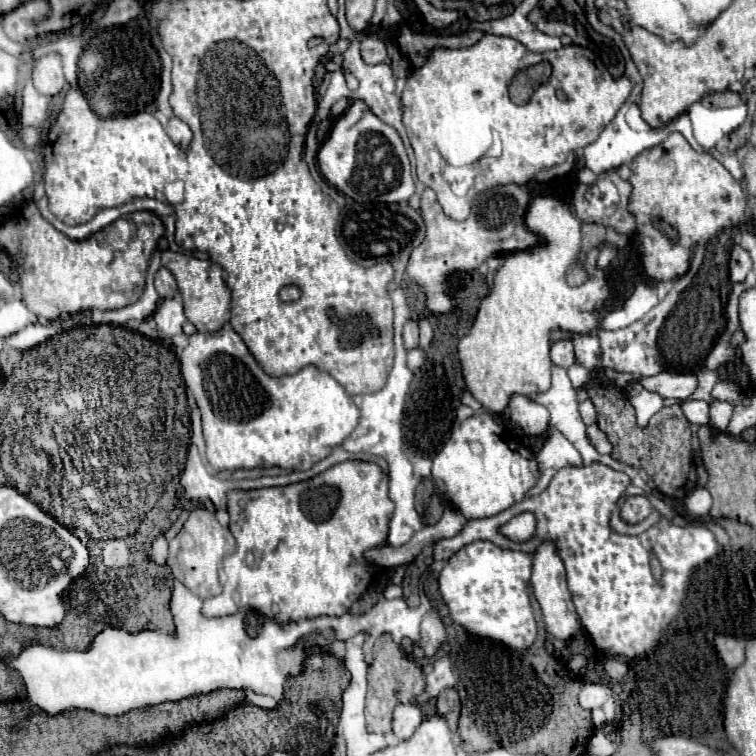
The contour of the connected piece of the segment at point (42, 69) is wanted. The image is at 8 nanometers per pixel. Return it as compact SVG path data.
M48 54L40 60L36 60L34 64L34 72L32 72L32 82L34 88L44 94L44 96L56 96L66 80L62 74L62 60L58 54Z

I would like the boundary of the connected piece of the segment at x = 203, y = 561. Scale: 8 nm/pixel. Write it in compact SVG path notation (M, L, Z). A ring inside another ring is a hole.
M196 508L190 512L180 534L170 540L170 556L166 564L170 566L176 580L180 580L186 588L190 588L192 594L206 600L222 592L218 570L222 566L224 556L228 554L226 544L228 544L228 530L220 526L214 512L208 512L206 508Z

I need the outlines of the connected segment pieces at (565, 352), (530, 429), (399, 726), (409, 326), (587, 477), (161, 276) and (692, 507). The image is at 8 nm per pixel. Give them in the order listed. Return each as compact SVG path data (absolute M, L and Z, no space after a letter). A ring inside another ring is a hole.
M558 340L552 344L550 348L550 358L554 364L562 366L562 368L568 368L572 366L574 362L574 346L570 340Z
M512 396L508 412L512 422L518 424L528 436L540 436L548 430L548 422L550 422L548 410L526 396Z
M400 704L394 710L392 730L398 736L398 740L408 740L420 726L420 722L422 722L422 712L416 704Z
M414 320L406 322L404 326L404 332L402 332L402 338L404 338L404 346L406 350L412 350L418 346L418 324Z
M600 462L566 466L558 470L542 494L524 498L518 506L510 506L510 510L504 510L494 518L470 520L454 538L434 542L432 556L435 561L446 561L474 540L490 540L496 546L518 552L536 552L542 542L552 542L564 562L572 602L592 644L602 654L610 656L644 656L656 646L666 626L678 616L692 572L714 558L720 544L714 532L704 524L678 526L668 518L658 520L638 536L614 532L610 528L610 516L628 484L630 478L624 472L612 470ZM524 510L534 510L538 518L538 530L532 540L512 542L498 534L498 526ZM650 556L656 556L662 564L660 582L656 582L650 572Z
M160 268L158 270L154 284L156 284L156 290L158 290L160 298L174 298L176 292L178 292L176 280L174 280L174 276L166 268Z
M706 488L694 490L694 492L686 498L686 502L684 502L686 512L688 512L690 516L694 516L694 518L706 518L710 506L712 506L712 496L710 496L710 492L708 492Z

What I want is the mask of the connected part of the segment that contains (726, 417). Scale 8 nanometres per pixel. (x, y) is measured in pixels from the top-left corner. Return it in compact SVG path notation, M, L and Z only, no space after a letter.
M714 400L714 402L710 404L710 416L712 416L710 426L712 426L714 430L724 432L730 422L730 414L733 413L733 407L729 402Z

